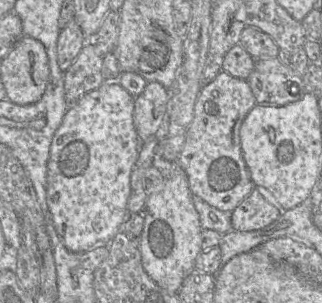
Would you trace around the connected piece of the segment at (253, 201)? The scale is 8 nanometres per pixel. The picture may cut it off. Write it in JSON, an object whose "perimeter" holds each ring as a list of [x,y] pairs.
{"perimeter":[[[254,188],[252,192],[230,213],[232,230],[249,232],[261,230],[276,221],[283,210],[270,204]]]}

